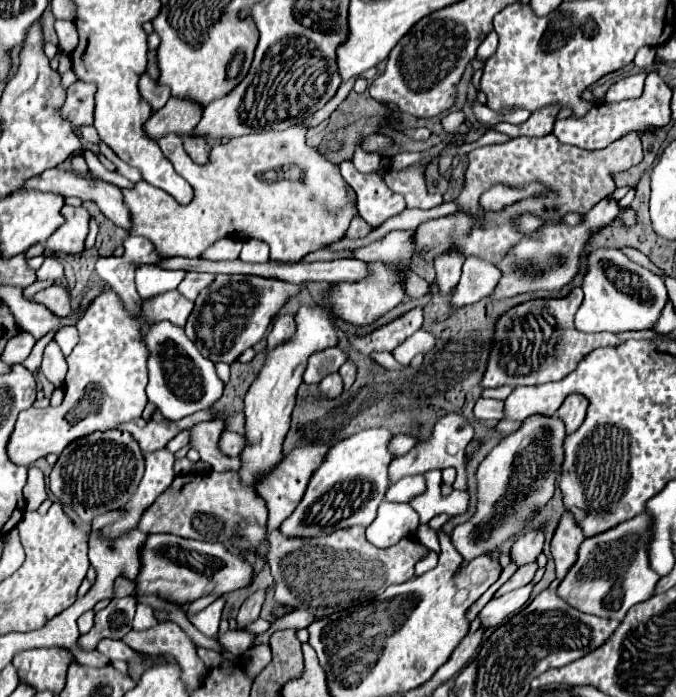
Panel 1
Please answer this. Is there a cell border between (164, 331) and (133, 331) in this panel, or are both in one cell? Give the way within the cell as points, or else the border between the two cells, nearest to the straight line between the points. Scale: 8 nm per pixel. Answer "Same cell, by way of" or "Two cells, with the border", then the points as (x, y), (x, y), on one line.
Two cells, with the border (147, 386), (149, 383), (147, 362), (150, 352), (144, 341), (146, 325), (155, 325), (162, 321), (169, 321), (175, 324), (175, 326), (184, 328)

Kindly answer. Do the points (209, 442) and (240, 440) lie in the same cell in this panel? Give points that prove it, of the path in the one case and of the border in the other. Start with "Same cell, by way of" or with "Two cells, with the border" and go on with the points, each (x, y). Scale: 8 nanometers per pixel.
Two cells, with the border (227, 430), (222, 435), (221, 449), (226, 455), (231, 455), (232, 457), (240, 457)

